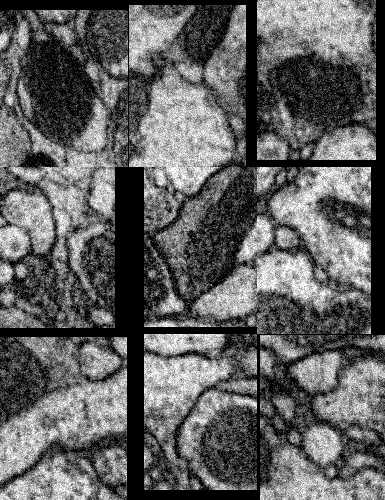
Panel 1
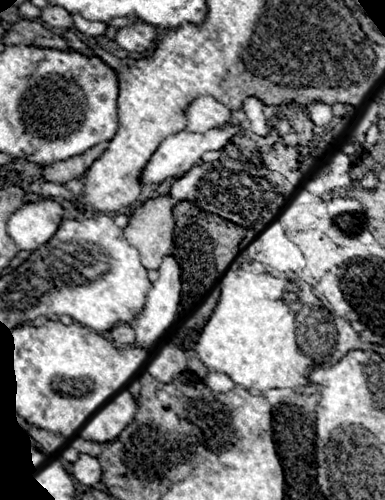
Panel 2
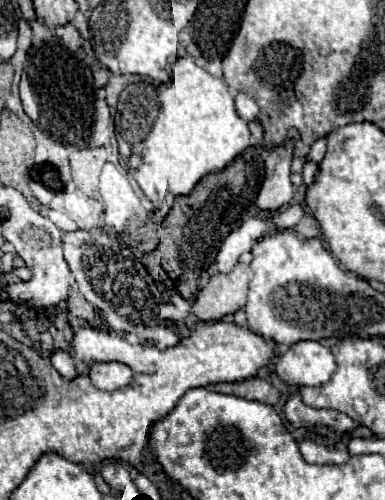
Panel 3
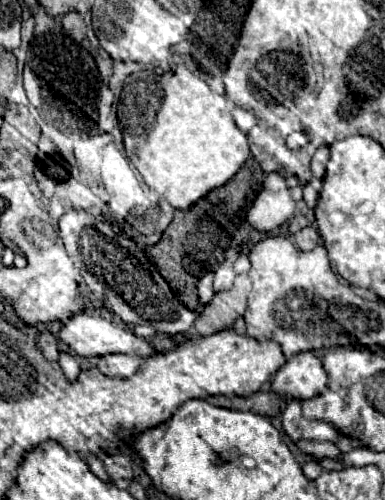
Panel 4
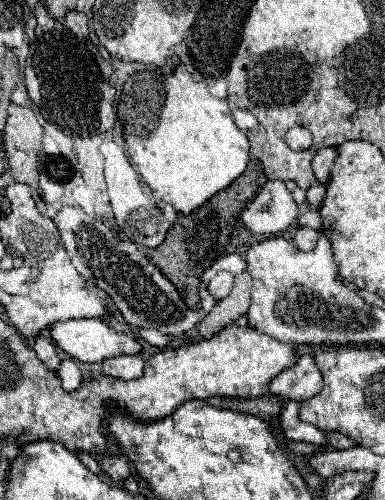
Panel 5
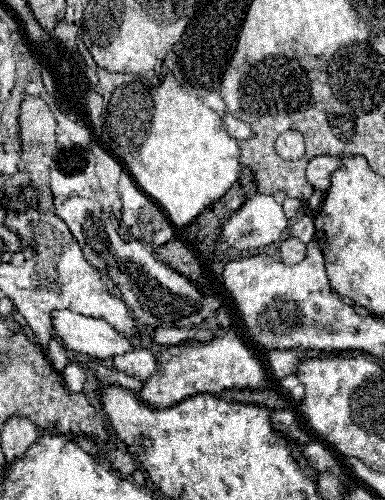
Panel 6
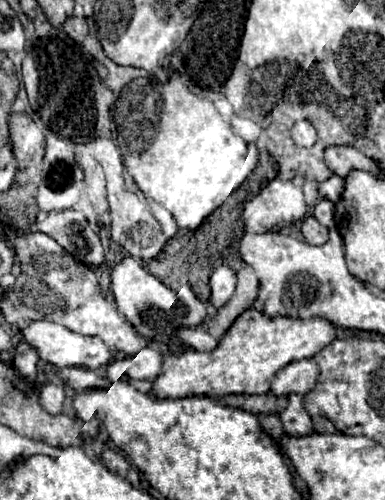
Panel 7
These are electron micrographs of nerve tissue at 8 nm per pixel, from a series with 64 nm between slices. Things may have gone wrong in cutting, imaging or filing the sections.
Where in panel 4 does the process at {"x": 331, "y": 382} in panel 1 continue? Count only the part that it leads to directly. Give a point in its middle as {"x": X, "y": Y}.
{"x": 304, "y": 377}

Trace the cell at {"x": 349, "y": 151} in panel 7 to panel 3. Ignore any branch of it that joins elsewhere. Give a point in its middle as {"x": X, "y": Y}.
{"x": 318, "y": 152}

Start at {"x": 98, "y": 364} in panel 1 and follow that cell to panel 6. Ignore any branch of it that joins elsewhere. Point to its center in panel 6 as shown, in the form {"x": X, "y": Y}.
{"x": 139, "y": 364}

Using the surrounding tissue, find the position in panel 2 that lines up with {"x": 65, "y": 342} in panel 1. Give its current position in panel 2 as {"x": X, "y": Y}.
{"x": 253, "y": 114}

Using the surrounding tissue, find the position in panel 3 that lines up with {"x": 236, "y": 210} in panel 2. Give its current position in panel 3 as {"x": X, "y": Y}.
{"x": 134, "y": 276}

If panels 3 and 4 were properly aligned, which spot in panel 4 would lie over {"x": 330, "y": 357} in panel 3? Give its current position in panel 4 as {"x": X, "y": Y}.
{"x": 328, "y": 368}

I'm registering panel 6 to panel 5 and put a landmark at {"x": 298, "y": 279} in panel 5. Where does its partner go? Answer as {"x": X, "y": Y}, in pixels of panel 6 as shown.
{"x": 280, "y": 294}

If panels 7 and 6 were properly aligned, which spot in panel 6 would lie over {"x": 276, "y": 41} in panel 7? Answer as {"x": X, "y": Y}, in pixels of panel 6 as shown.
{"x": 276, "y": 38}

